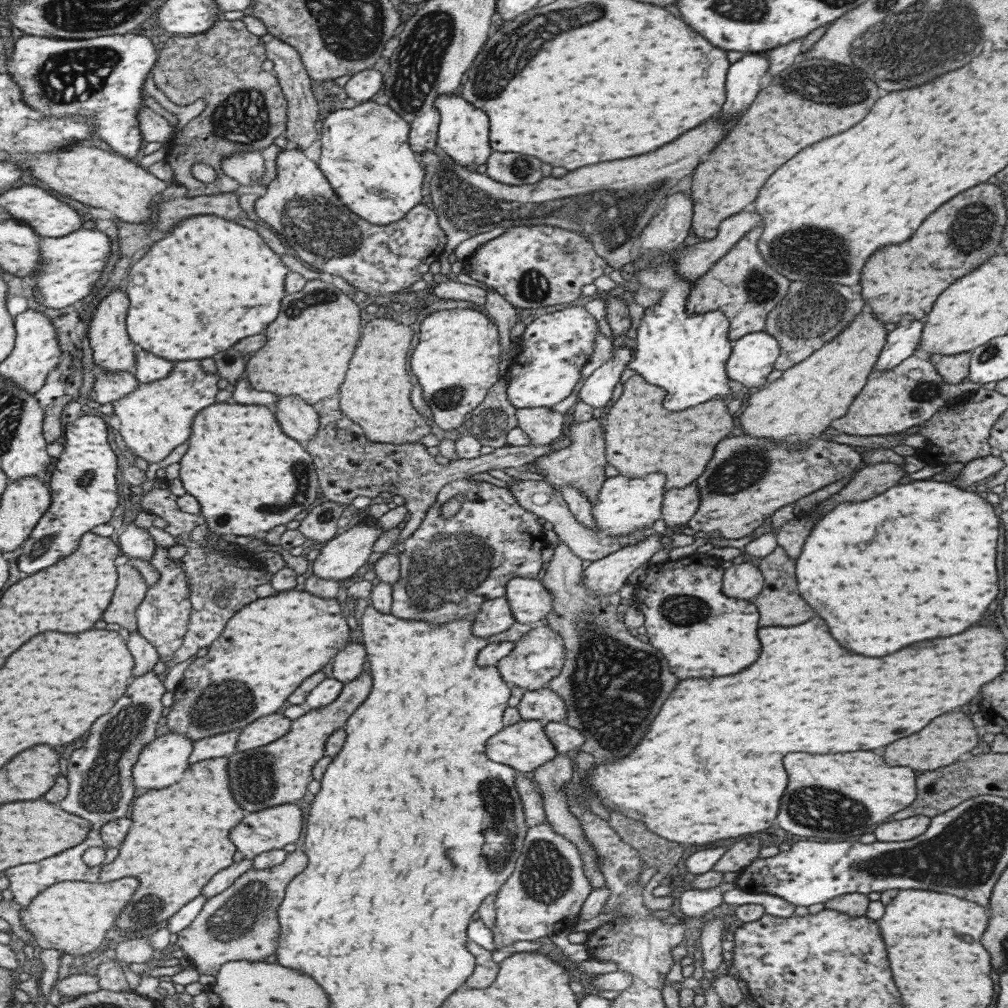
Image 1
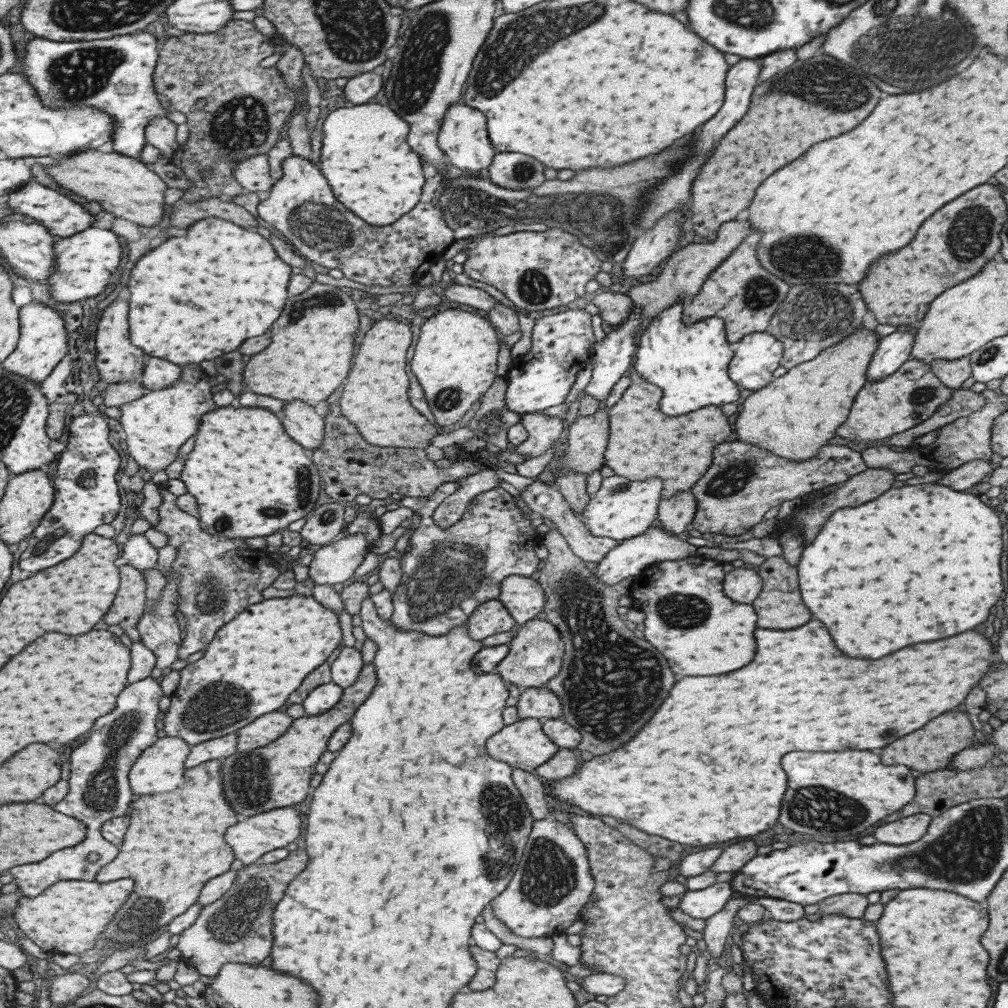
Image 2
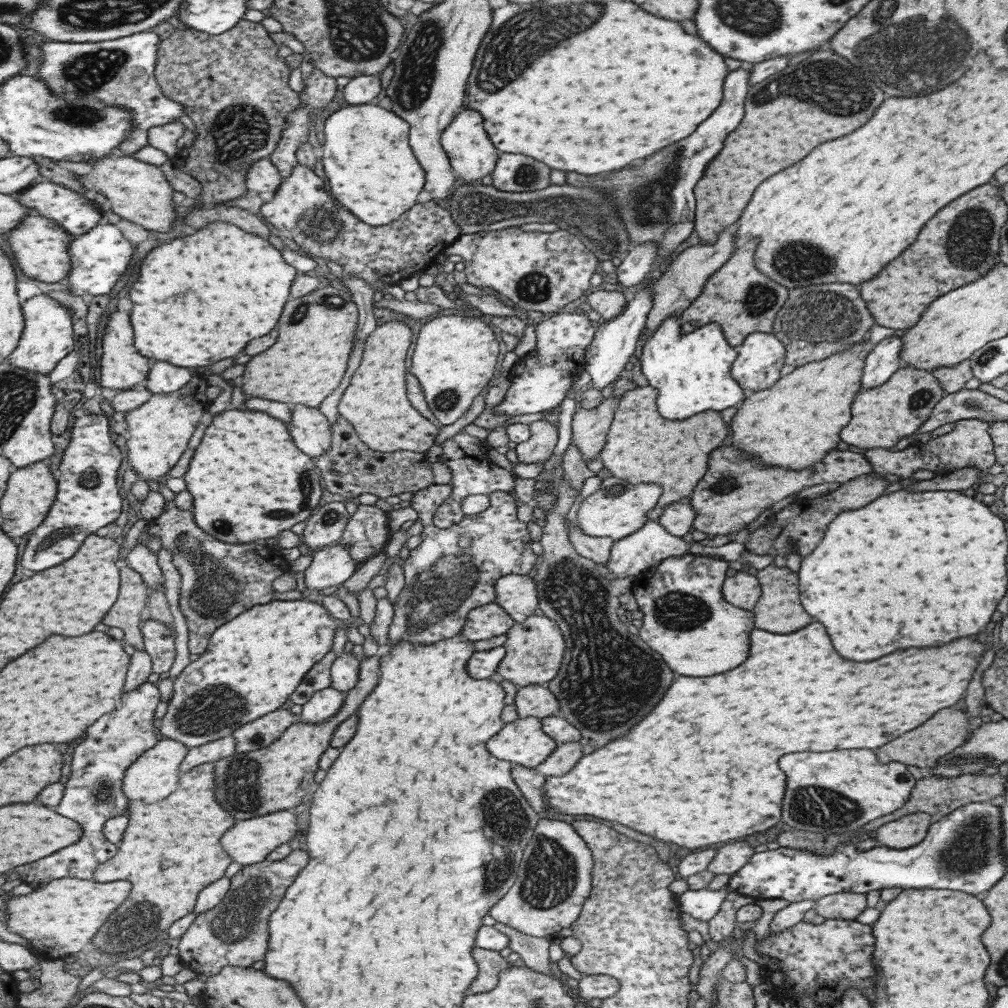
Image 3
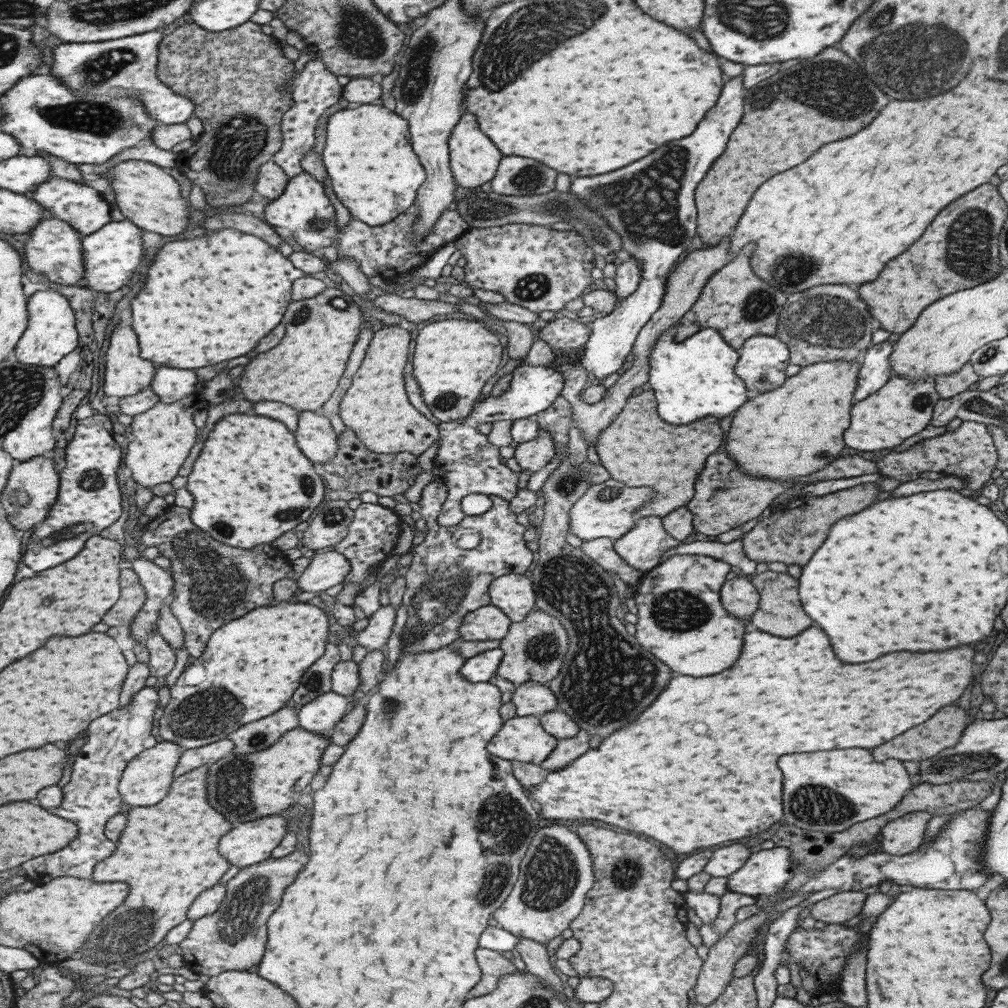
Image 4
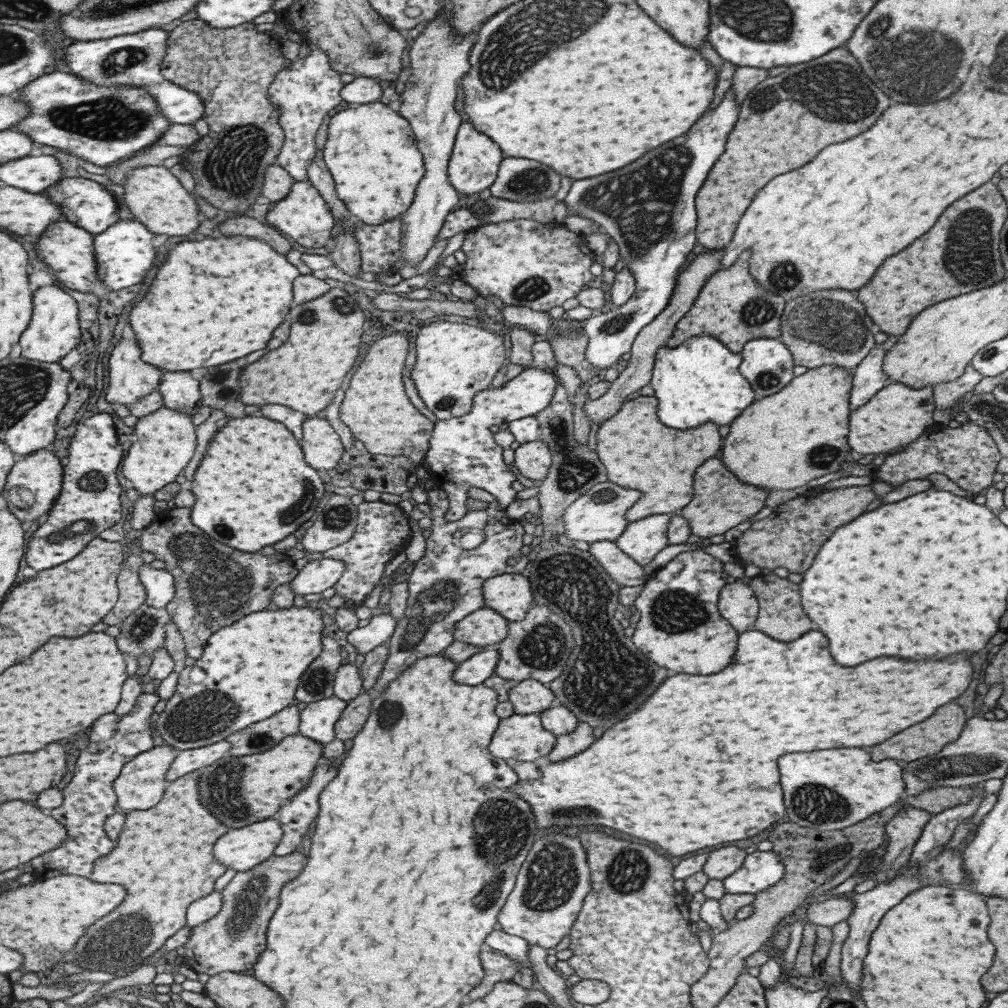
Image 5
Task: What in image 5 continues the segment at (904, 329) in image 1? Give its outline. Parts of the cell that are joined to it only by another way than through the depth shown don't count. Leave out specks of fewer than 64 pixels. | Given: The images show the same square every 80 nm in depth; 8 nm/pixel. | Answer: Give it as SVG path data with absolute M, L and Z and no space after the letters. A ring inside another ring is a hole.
M875 344L860 360L856 368L850 372L852 385L849 391L848 405L851 410L867 402L870 396L873 396L889 382L888 377L881 372L885 353L886 350Z

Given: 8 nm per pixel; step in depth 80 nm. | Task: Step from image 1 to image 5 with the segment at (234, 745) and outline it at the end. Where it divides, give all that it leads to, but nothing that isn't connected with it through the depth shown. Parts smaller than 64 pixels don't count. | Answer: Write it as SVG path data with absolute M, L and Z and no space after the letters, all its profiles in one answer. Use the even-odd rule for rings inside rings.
M225 739L209 746L180 751L176 762L172 764L172 768L167 774L169 782L188 775L190 772L203 770L203 768L215 764L230 753L231 747L231 742Z

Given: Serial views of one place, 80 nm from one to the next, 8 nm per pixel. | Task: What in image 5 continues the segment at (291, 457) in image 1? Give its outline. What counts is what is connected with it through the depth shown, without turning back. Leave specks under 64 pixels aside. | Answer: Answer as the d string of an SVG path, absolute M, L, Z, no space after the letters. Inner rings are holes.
M255 416L235 418L217 432L209 454L203 458L191 481L196 497L192 507L192 521L223 544L240 551L258 553L293 534L301 524L305 524L317 513L317 506L324 502L326 492L325 484L317 471L305 460L299 439L291 434L291 430L287 430L285 424ZM273 504L287 506L283 510L277 510Z

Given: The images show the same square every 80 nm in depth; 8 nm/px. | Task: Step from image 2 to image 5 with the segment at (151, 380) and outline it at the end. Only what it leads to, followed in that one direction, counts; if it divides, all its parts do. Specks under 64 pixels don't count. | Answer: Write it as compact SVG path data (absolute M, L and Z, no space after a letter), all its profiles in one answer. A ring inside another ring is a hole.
M167 372L159 391L165 407L188 412L191 416L203 405L200 382L192 372Z

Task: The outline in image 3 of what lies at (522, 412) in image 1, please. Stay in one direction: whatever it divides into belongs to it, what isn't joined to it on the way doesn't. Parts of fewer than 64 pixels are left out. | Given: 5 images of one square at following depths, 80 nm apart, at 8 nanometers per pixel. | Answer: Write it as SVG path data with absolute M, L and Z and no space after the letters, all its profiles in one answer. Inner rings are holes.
M545 419L528 424L529 438L514 447L518 462L531 464L547 460L555 448L557 426Z

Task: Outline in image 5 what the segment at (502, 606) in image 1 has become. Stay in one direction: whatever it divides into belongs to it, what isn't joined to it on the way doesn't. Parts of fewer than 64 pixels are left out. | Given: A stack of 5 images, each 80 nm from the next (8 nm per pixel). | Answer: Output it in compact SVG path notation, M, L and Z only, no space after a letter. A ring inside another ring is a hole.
M479 608L459 620L452 630L453 641L473 648L495 647L506 636L508 620L491 608Z

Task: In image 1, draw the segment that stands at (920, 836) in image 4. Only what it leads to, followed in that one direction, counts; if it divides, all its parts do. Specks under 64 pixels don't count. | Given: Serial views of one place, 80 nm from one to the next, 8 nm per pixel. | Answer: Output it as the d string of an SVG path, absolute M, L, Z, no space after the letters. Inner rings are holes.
M915 815L898 821L887 820L872 832L879 842L911 840L926 831L930 817Z

